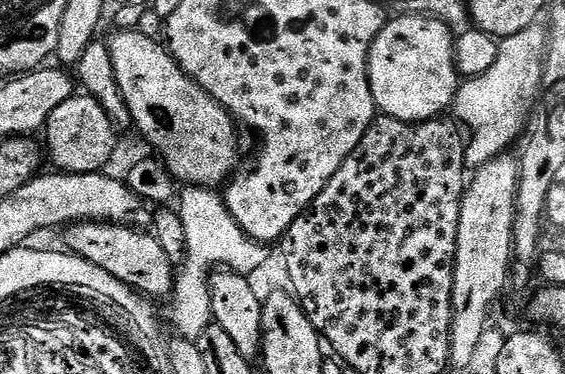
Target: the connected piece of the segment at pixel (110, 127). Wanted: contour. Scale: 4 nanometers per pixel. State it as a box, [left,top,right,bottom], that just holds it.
[44,93,114,175]

